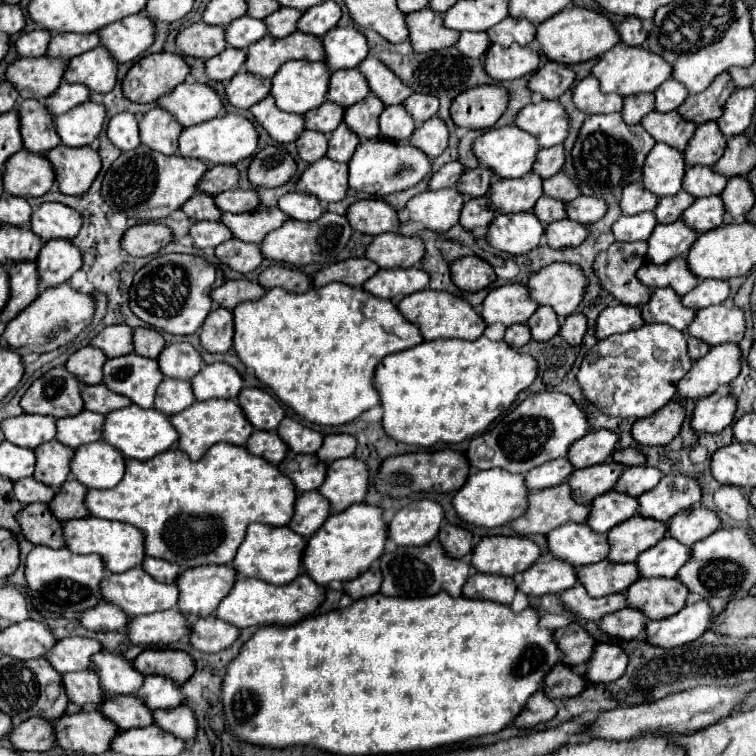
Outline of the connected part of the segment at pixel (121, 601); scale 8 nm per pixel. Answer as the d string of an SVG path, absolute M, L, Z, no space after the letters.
M130 568L122 574L110 574L100 582L100 598L118 606L126 616L152 614L174 608L178 588L152 580L142 568Z

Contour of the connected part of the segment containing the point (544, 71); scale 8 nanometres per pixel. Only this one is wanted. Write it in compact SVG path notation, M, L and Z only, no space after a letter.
M546 62L542 68L534 72L528 82L530 92L542 94L546 100L556 100L562 96L574 82L574 72L568 66L560 66L556 62Z

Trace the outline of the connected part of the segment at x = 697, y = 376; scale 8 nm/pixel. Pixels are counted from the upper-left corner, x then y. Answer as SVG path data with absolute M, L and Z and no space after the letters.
M738 344L712 346L706 356L696 360L690 372L676 384L678 396L688 400L700 400L714 394L720 386L728 386L740 372L740 348Z

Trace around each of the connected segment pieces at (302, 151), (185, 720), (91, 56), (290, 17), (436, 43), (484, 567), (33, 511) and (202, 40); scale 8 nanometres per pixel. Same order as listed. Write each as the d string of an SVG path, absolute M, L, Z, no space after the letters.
M304 130L302 136L296 140L296 148L298 148L298 156L306 162L312 164L316 160L320 160L326 154L328 148L328 138L322 132L312 132L312 130Z
M176 706L168 710L154 710L152 712L154 724L164 728L166 732L172 732L174 736L180 736L182 740L190 742L196 734L196 718L186 706Z
M98 46L68 60L64 80L70 84L84 84L90 92L106 94L114 88L116 66L108 50Z
M280 8L264 18L268 34L274 38L286 38L296 30L296 20L300 18L300 10L294 8Z
M418 10L406 16L406 26L410 30L410 44L414 52L430 52L430 50L440 50L454 46L458 40L456 30L448 30L442 24L442 14L434 10Z
M490 536L482 538L470 556L470 564L480 574L514 576L524 572L540 556L534 542L520 536Z
M28 504L16 514L16 522L20 524L24 538L30 540L34 546L64 546L60 520L50 514L48 504Z
M204 22L192 24L178 32L176 46L182 54L194 56L194 58L212 58L220 54L226 48L224 40L224 28L220 26L208 26Z

